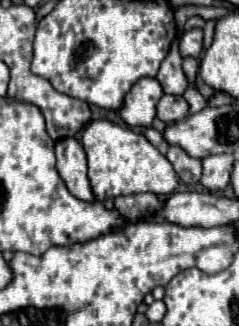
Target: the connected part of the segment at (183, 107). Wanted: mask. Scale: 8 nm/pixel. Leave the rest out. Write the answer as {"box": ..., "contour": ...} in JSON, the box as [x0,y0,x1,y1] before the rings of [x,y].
{"box":[157,94,187,122],"contour":[[[163,94],[159,104],[157,104],[157,118],[163,122],[179,122],[187,116],[187,102],[183,96],[173,96],[173,94]]]}

